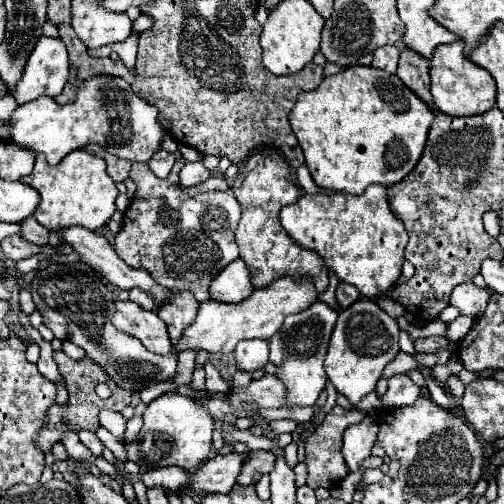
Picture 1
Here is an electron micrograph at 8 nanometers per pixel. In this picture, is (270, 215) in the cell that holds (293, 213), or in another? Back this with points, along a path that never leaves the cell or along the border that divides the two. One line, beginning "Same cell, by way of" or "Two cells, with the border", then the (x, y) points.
Two cells, with the border (302, 192), (297, 202), (282, 208), (280, 222), (284, 230), (290, 235), (290, 238), (293, 238), (293, 241), (296, 241), (304, 248), (310, 249)

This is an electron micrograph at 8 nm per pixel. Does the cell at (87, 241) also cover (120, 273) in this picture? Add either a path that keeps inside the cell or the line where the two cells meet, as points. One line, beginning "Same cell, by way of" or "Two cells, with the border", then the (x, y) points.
Same cell, by way of (113, 264)

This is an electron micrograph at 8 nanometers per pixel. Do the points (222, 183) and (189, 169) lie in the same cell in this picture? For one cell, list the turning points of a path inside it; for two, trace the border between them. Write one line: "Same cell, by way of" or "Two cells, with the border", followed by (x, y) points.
Two cells, with the border (184, 187), (191, 188), (203, 185), (203, 183), (207, 183), (207, 181), (209, 181), (209, 179), (214, 174)

